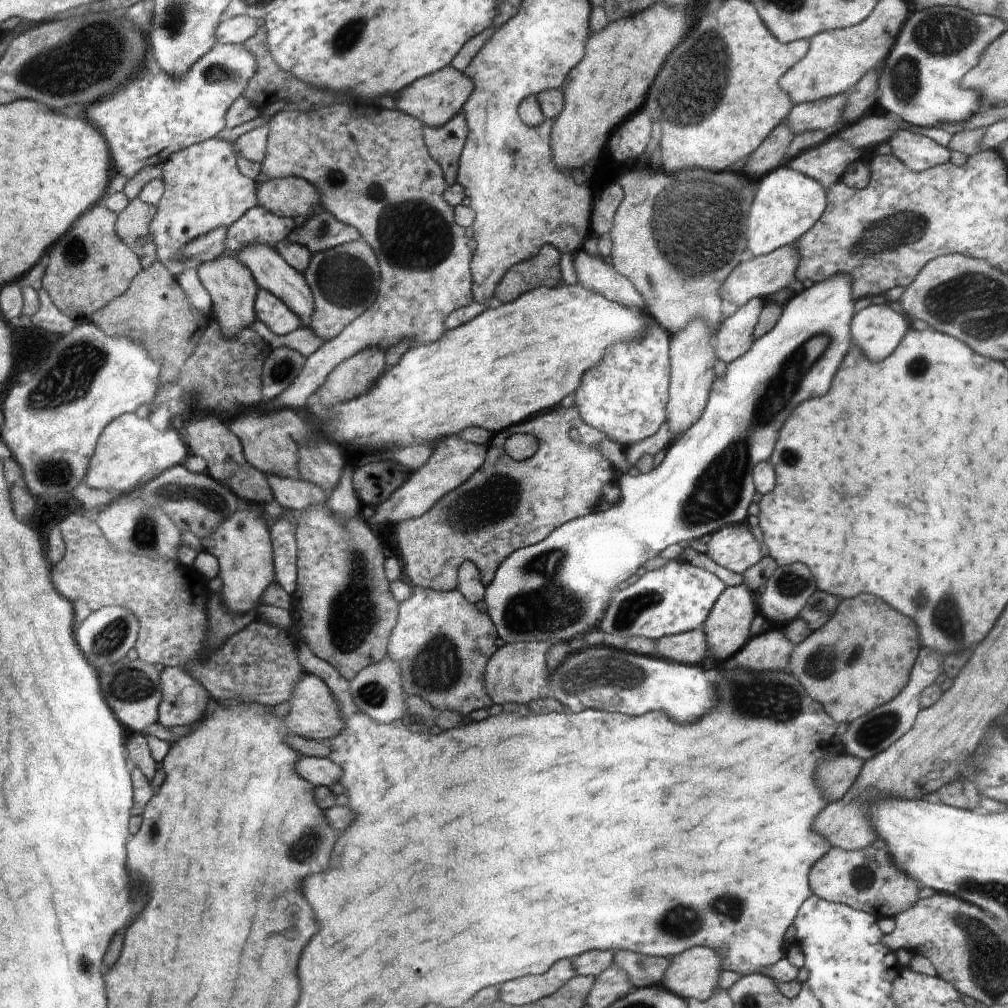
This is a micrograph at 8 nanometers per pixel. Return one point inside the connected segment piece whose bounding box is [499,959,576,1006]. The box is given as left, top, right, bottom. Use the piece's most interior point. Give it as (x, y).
(527, 989)

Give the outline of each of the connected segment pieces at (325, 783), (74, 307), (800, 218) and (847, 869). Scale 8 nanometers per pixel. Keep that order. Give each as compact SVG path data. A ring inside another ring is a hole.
M302 755L295 767L302 778L315 786L330 787L341 782L344 776L343 766L329 758L307 757Z
M98 205L78 222L78 228L58 244L45 276L45 288L60 310L77 324L92 323L98 311L129 290L134 278L143 271L141 256L119 235L119 215Z
M785 164L760 178L757 198L747 219L750 256L759 257L794 244L818 222L828 206L826 188Z
M871 846L857 851L832 847L822 860L813 864L809 872L809 884L814 895L869 912L875 918L894 918L901 912L908 911L918 904L918 894L924 888L920 881L913 879L904 869L895 865L886 849Z

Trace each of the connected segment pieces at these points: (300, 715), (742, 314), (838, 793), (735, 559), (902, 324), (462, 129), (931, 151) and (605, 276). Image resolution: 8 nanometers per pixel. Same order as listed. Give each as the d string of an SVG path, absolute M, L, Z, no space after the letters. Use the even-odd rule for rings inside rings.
M304 674L295 685L293 696L289 702L291 710L280 726L288 735L298 735L317 741L329 741L340 735L347 727L345 716L339 709L337 698L331 692L325 680L317 676Z
M765 298L750 299L732 316L725 318L717 332L717 360L726 364L746 354L754 344L753 332Z
M852 755L830 756L828 761L819 763L815 781L829 802L834 802L851 789L862 765L863 761Z
M742 524L718 529L711 537L705 554L736 574L742 574L762 558L760 542L752 536L752 532L748 534L748 528Z
M871 304L853 320L854 344L871 361L881 361L893 354L905 338L906 320L884 304Z
M460 111L452 120L439 127L424 126L425 143L429 152L444 170L448 185L457 182L461 152L468 141L469 125Z
M898 129L886 143L892 149L892 155L917 173L950 162L948 147L910 130Z
M582 249L575 252L573 256L574 272L577 282L594 292L600 293L611 301L618 301L620 304L636 310L648 310L642 296L634 290L635 286L630 284L628 278L620 274L612 264L606 264L600 254L590 256Z

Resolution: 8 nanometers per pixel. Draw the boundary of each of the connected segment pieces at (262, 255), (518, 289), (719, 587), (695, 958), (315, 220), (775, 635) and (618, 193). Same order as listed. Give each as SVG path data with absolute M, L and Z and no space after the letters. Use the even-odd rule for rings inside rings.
M254 243L249 247L244 247L238 254L243 265L252 270L260 290L266 289L278 297L287 307L290 307L295 313L301 316L303 326L309 326L309 316L313 314L313 293L309 283L305 280L304 273L301 273L288 264L285 258L275 250L264 243Z
M545 245L532 258L521 261L500 280L495 291L495 303L512 303L522 294L538 287L560 285L560 252Z
M672 559L662 569L648 571L635 584L618 591L606 620L602 619L601 628L608 634L642 636L655 641L663 636L693 631L703 626L724 590L726 584L715 574L694 567L685 559Z
M692 947L673 957L661 986L687 999L705 1001L718 988L723 958L714 949Z
M322 209L308 217L305 224L296 226L286 239L304 245L313 254L352 243L358 238L360 232L357 228L338 221L332 213Z
M771 627L741 648L736 655L725 660L724 668L744 667L755 671L785 671L796 644L783 632L783 628Z
M609 181L603 188L598 202L594 204L593 227L595 235L607 236L612 228L615 212L622 199L622 187L615 181Z

